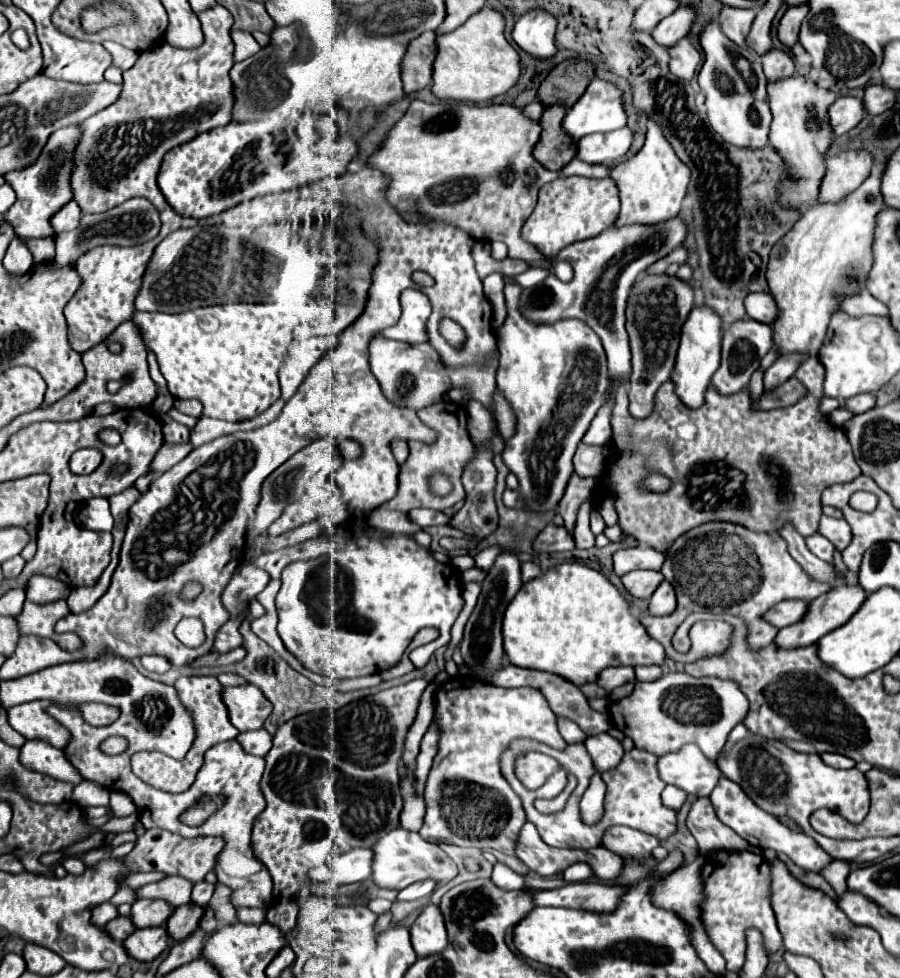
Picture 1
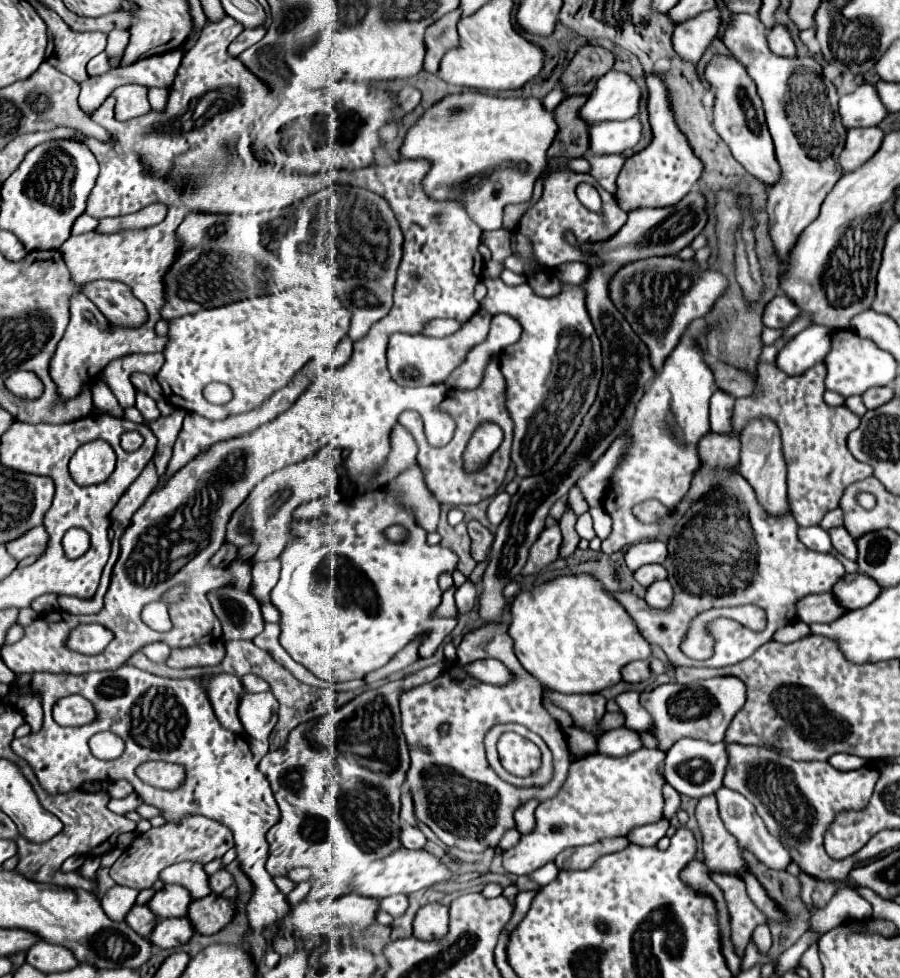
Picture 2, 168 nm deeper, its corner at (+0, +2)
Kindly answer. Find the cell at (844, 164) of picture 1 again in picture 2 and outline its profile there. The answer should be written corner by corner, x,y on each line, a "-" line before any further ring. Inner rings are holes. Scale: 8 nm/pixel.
878,126
872,128
850,128
844,152
840,154
840,164
844,172
856,170
860,164
868,162
880,148
884,132

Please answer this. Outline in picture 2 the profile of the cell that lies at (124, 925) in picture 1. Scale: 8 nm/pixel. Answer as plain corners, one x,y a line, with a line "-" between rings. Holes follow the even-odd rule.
136,904
126,916
126,924
130,924
130,928
140,936
150,936
152,928
156,926
156,920
156,914
150,908
146,908
146,904

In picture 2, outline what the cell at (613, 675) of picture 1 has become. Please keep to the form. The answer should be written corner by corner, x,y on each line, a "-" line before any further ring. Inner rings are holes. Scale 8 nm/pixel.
636,660
636,662
630,662
624,670
622,670
622,678
626,682
644,682
644,680
650,680
652,676
652,670
650,670
650,660

